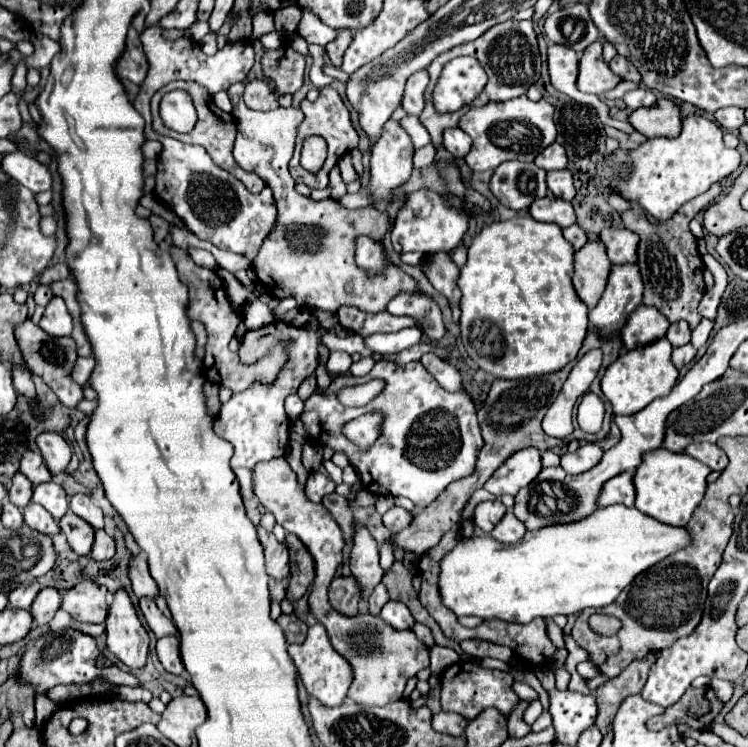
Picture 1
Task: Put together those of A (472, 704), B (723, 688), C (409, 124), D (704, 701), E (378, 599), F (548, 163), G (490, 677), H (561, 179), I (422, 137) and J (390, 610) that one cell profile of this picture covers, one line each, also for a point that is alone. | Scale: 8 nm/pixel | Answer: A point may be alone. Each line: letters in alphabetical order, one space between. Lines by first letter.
A G
B
C I
D
E
F
H
J

